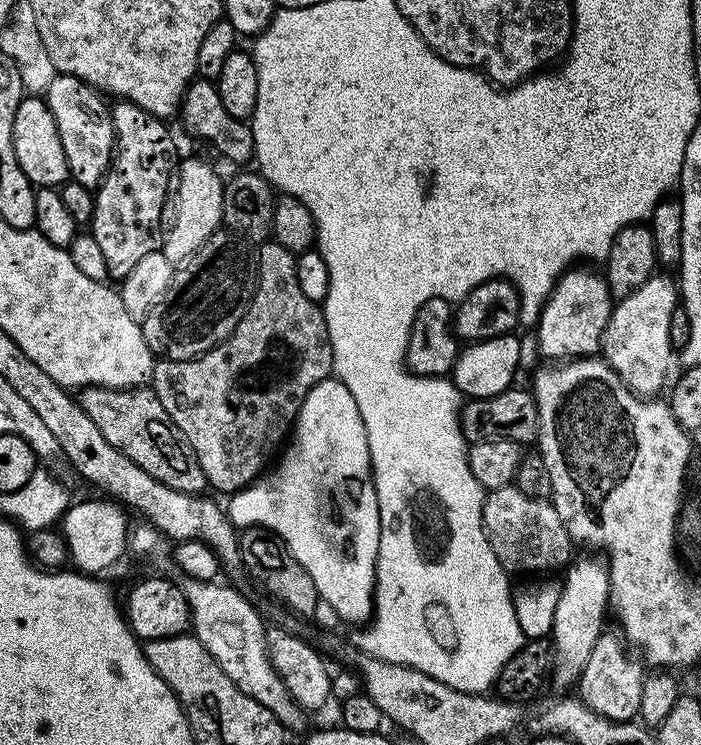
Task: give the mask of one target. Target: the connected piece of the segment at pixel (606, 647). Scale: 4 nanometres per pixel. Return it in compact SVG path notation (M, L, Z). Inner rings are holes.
M608 630L601 634L594 650L590 650L590 658L578 681L578 689L580 688L578 696L590 711L594 711L608 720L632 722L640 714L639 707L642 703L646 668L639 659L636 661L627 652L629 649L626 647L625 641L615 631L613 632Z

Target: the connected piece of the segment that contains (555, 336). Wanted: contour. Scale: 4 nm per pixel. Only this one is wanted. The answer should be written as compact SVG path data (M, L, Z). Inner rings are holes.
M580 266L575 270L564 273L552 289L552 295L548 297L544 308L540 311L538 329L540 328L540 352L549 356L549 361L560 362L565 358L588 358L601 351L601 341L604 338L604 330L608 327L608 319L612 316L614 297L608 291L608 281L603 275L595 276L587 272L587 267Z

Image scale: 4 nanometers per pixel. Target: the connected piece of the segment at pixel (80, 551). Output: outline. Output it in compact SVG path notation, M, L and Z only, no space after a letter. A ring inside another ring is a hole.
M100 499L104 500L80 500L77 504L75 501L62 517L62 531L71 563L85 574L104 574L111 564L119 562L124 548L126 552L130 544L129 513L111 499Z

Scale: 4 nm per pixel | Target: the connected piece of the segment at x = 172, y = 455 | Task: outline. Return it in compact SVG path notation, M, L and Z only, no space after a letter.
M85 387L78 399L86 414L94 418L94 426L102 430L102 438L106 438L114 450L126 454L130 462L138 462L138 466L142 466L150 478L158 478L158 482L179 492L200 494L208 488L208 479L202 474L202 466L198 466L184 437L173 426L170 414L166 414L151 387Z

